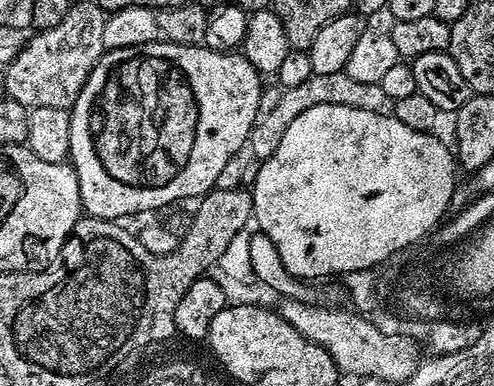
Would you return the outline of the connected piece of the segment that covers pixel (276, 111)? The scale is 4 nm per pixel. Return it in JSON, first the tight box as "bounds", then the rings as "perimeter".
{"bounds":[250,70,389,161],"perimeter":[[[342,70],[338,73],[322,73],[314,75],[308,80],[303,81],[302,85],[297,85],[288,90],[279,92],[280,100],[272,108],[265,110],[259,116],[258,122],[252,129],[250,136],[250,148],[256,161],[267,161],[270,156],[278,149],[278,141],[282,133],[298,117],[298,113],[306,113],[306,109],[314,109],[314,105],[350,105],[354,109],[366,109],[367,111],[380,111],[389,102],[386,93],[382,93],[380,83],[367,83],[366,81],[354,81],[347,71]]]}

